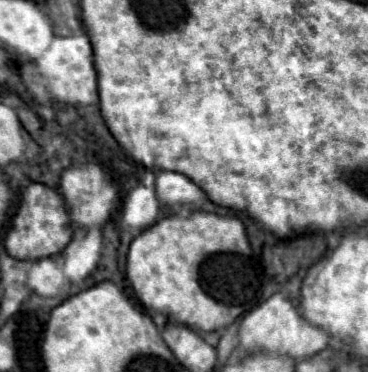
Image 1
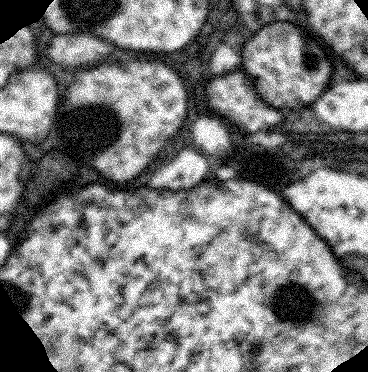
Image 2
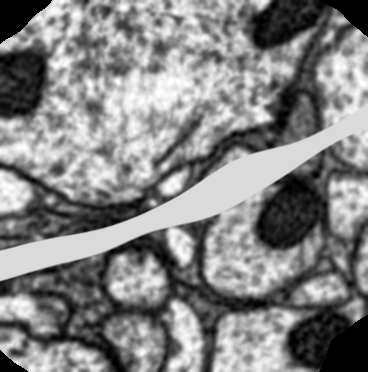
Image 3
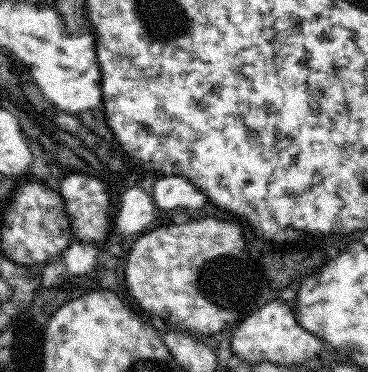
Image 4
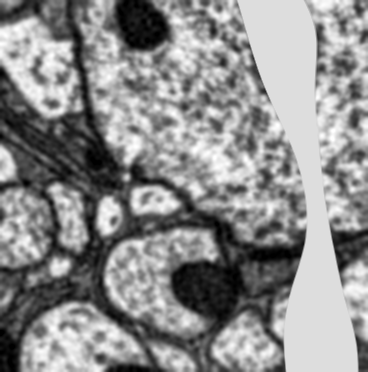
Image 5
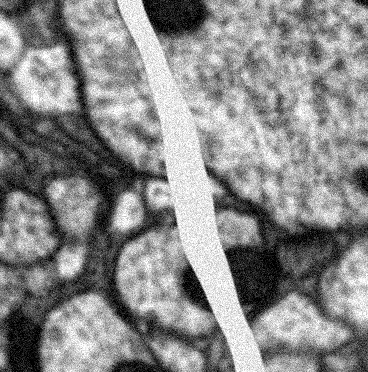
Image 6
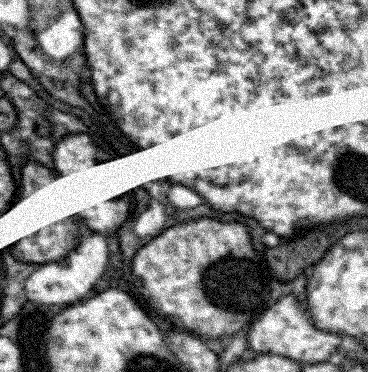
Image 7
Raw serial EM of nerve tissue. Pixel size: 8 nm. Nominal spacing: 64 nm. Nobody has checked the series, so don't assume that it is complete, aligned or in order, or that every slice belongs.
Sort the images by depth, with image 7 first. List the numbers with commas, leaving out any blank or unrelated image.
7, 3, 1, 6, 4, 5, 2

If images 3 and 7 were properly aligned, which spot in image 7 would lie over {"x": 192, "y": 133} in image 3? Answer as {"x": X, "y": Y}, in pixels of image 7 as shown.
{"x": 229, "y": 188}

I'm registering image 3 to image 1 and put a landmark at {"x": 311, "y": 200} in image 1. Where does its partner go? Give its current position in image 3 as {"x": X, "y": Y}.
{"x": 266, "y": 79}

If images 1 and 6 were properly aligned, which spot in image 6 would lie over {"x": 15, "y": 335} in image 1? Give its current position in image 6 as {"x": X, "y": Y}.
{"x": 10, "y": 337}

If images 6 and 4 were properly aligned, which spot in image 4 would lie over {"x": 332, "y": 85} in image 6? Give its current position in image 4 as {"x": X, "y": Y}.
{"x": 327, "y": 87}

